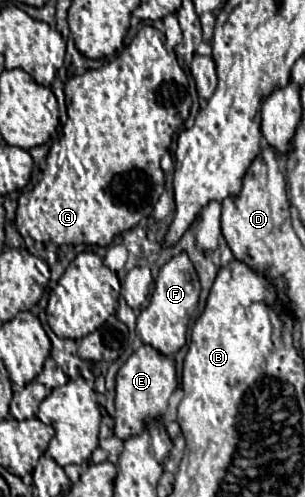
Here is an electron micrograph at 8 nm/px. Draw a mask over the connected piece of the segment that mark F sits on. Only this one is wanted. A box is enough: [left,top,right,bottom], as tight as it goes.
[137,253,201,357]

